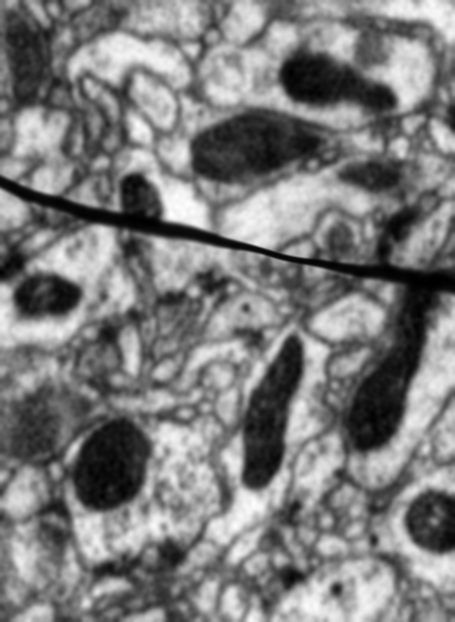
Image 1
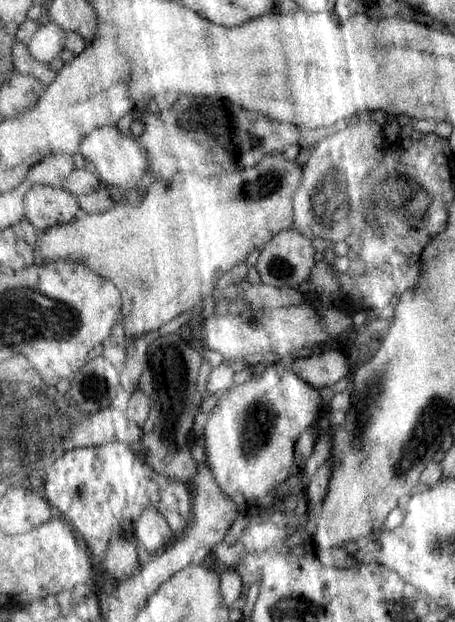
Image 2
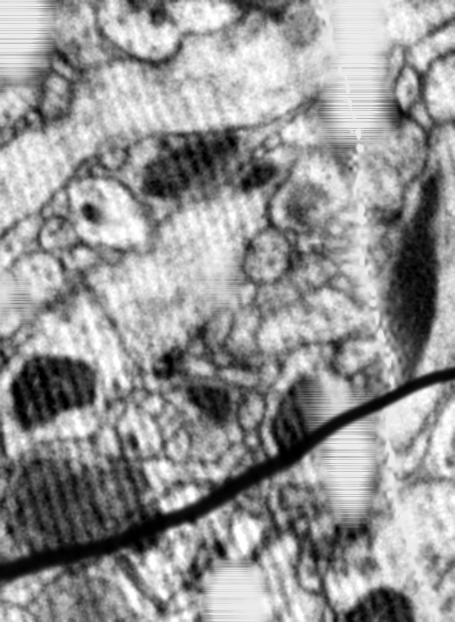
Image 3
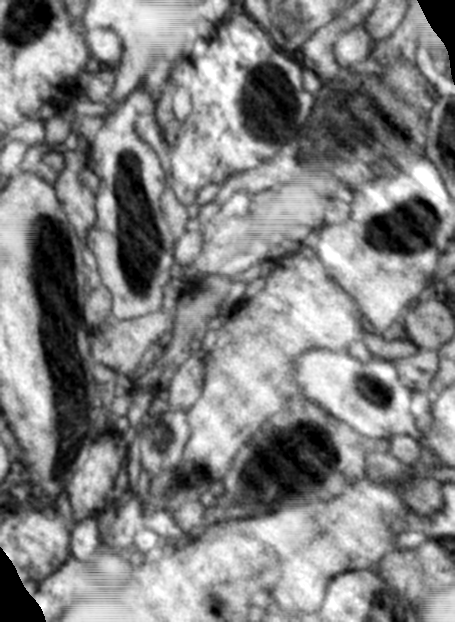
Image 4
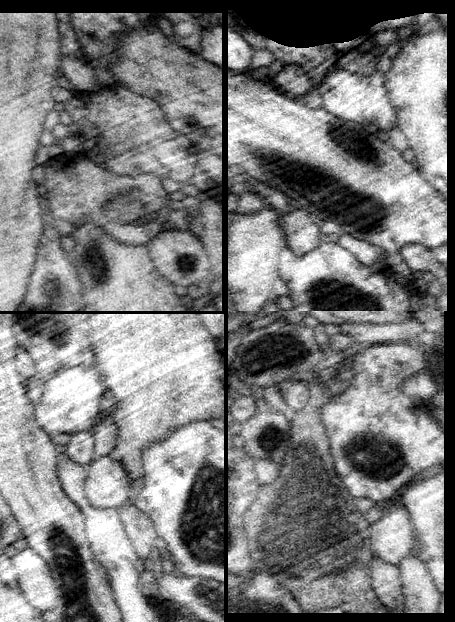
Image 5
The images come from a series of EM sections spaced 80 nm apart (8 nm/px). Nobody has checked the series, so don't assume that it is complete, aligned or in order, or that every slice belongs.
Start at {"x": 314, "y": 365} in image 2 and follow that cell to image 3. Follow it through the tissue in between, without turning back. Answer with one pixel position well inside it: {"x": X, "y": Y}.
{"x": 357, "y": 354}

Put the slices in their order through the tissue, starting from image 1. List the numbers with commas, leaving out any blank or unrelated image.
1, 4, 3, 5, 2

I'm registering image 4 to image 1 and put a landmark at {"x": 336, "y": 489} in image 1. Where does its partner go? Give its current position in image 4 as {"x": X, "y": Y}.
{"x": 52, "y": 174}

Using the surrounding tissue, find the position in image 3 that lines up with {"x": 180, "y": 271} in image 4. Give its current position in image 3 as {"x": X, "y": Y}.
{"x": 259, "y": 388}

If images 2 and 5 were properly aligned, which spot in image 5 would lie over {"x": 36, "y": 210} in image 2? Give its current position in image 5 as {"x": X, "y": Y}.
{"x": 105, "y": 499}

